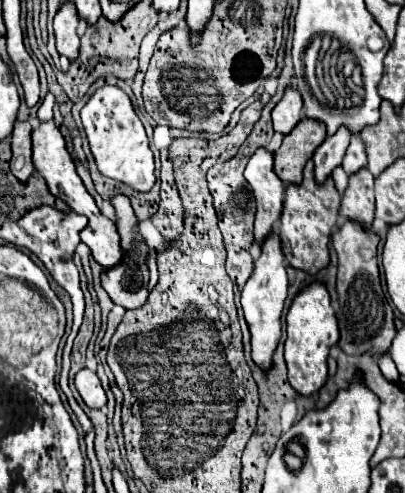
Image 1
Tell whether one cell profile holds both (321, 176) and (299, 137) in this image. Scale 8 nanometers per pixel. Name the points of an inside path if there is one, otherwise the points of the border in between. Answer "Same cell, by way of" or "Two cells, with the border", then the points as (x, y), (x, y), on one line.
Two cells, with the border (312, 159), (312, 156), (314, 155), (316, 148), (318, 148), (318, 146), (320, 146), (320, 144), (324, 142), (327, 136)

